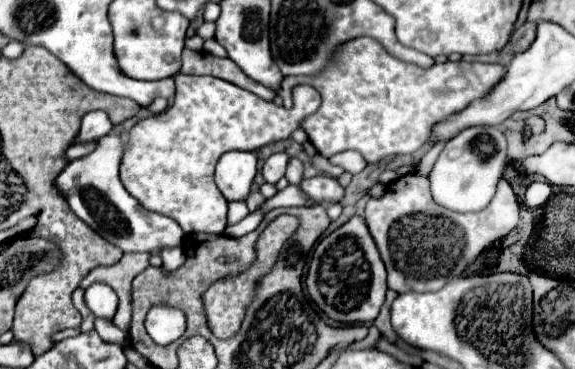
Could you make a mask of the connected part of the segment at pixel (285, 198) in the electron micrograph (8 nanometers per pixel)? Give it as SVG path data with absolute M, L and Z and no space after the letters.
M289 184L289 186L283 188L281 192L277 192L277 194L269 198L269 200L265 200L265 202L259 206L259 210L267 212L267 210L273 210L273 208L278 207L303 207L312 206L314 204L315 203L311 202L307 196L301 194L301 190L299 190L297 186Z

